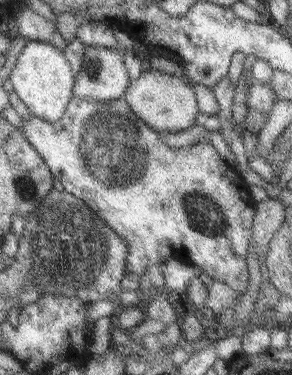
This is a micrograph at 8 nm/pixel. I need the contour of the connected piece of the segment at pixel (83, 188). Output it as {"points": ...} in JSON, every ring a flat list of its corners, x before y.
{"points":[[123,97,112,100,112,102,88,102,88,100,78,100,71,98,60,118,56,122,40,120,31,116,28,120,20,119,22,135,28,144,34,149,34,152,40,156,42,162,46,164,54,182,60,185,60,190,74,196,74,198,84,202,122,242,126,242,126,263,124,263,124,275,142,276,146,266,150,264,160,264,166,259,176,259,185,264,192,264,196,268,202,269,203,279,206,282,219,282,243,294,248,285,248,272,246,270,246,248,250,238,250,228,252,226,254,214,254,201,248,195,248,188,239,178,232,164,227,163,220,158,216,149,205,139,199,139,193,145,181,147,168,147,160,140,155,130,148,128,143,122,140,122,126,104]]}

